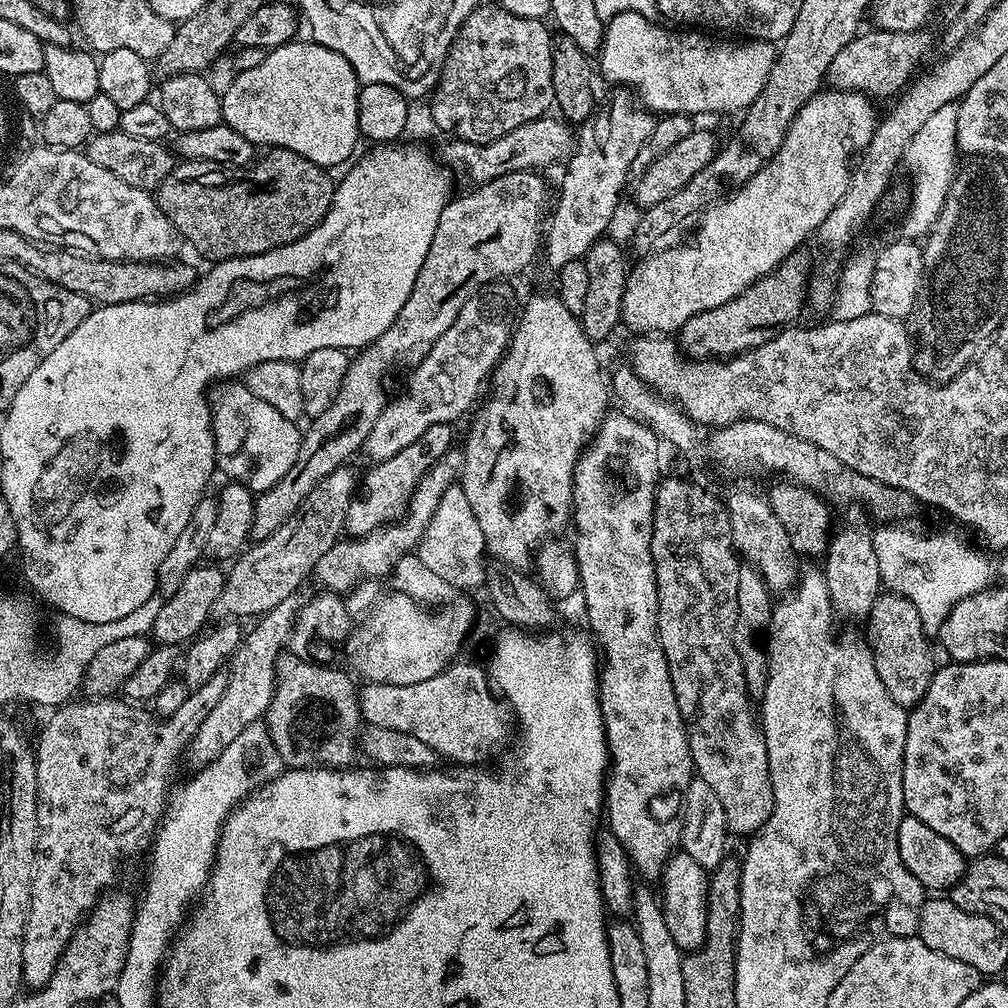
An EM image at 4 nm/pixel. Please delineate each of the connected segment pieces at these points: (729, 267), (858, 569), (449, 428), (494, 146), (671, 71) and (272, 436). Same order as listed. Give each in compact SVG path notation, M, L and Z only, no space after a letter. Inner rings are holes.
M821 90L816 95L810 97L802 106L802 110L798 110L798 114L792 122L790 128L786 130L786 138L782 142L780 149L774 154L774 158L770 158L770 162L766 166L762 166L762 170L758 170L758 174L754 174L754 178L750 178L750 182L746 182L742 187L732 195L724 197L723 200L712 205L699 217L700 229L696 232L696 237L689 244L680 244L677 248L664 248L661 252L656 252L653 256L645 258L641 264L633 263L627 275L625 282L625 294L622 298L621 314L623 323L629 324L634 331L640 332L636 334L676 334L682 325L690 322L690 318L694 318L698 314L702 314L706 310L714 310L714 306L722 306L726 302L730 302L734 298L738 298L738 294L742 294L747 290L753 282L761 280L766 274L772 272L781 264L787 256L793 255L797 251L796 248L808 235L815 233L822 226L822 222L826 222L826 214L830 214L830 210L834 210L834 206L838 206L838 202L842 199L842 194L846 194L846 186L852 177L852 165L857 159L859 153L863 152L865 146L870 142L870 138L876 133L878 123L878 115L872 109L872 104L867 95L855 90Z
M852 524L838 532L829 539L828 551L822 560L822 571L828 582L832 607L841 617L864 618L882 592L878 554L874 554L872 549L873 529L864 524Z
M444 424L430 427L416 442L411 442L404 450L395 454L394 457L388 458L380 463L375 463L368 473L363 473L362 483L357 487L356 494L350 502L346 532L349 537L359 538L368 536L371 532L377 531L393 522L399 521L404 513L408 511L408 503L412 501L416 487L427 472L445 456L453 447L452 444L453 425Z
M545 114L510 130L502 138L491 140L489 144L475 144L469 140L455 138L447 142L449 144L442 145L440 152L438 151L439 159L453 173L461 172L466 179L473 180L473 185L479 186L511 172L545 170L544 168L550 167L555 160L567 161L574 147L574 132L563 119Z
M623 12L617 16L611 17L607 21L604 30L604 39L600 42L600 50L598 53L598 72L601 77L605 76L612 84L625 84L628 88L633 88L636 91L635 99L647 111L653 114L679 114L681 116L699 117L699 112L736 112L749 108L754 102L754 98L758 98L758 94L762 94L762 86L766 86L766 78L770 74L770 70L776 61L776 53L778 51L775 43L766 40L750 40L745 39L741 42L736 38L717 38L712 34L701 34L696 30L676 30L680 32L671 32L663 23L655 24L655 19L643 16L642 14L634 14L633 12Z
M220 382L211 389L210 403L212 405L212 429L214 430L214 442L220 446L224 440L232 448L240 444L244 456L223 457L222 464L228 467L229 477L244 478L253 493L259 494L273 488L279 482L290 466L298 458L300 441L302 439L301 429L297 421L282 418L274 406L262 402L254 394L250 394L247 383L244 382Z

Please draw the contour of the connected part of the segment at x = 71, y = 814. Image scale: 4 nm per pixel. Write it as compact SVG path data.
M227 671L215 672L210 678L210 682L191 689L182 706L170 717L164 719L159 718L154 711L141 706L139 703L129 702L127 699L117 698L115 695L83 698L84 700L77 699L75 702L63 704L61 708L55 709L49 715L52 717L45 722L44 729L40 732L40 741L35 741L34 744L36 754L36 827L38 829L38 839L36 841L36 869L32 875L32 901L28 907L28 917L24 927L24 941L22 942L23 983L27 987L29 984L29 989L41 988L54 974L54 970L60 961L60 955L66 950L66 946L72 941L72 937L76 935L76 929L80 927L84 917L100 901L101 896L115 885L112 883L116 880L116 871L120 868L120 860L126 859L127 856L138 855L144 847L145 851L153 843L158 831L157 825L161 823L162 817L166 812L166 805L169 803L168 787L171 786L172 775L175 774L176 767L180 764L180 755L183 757L187 753L188 745L191 744L194 734L198 734L198 726L202 726L202 722L206 722L207 716L210 715L210 710L214 710L214 706L218 706L218 702L222 699L222 693L226 691L227 681Z

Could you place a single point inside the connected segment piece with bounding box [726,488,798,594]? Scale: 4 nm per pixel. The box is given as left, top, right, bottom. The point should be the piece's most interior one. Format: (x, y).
(758, 536)

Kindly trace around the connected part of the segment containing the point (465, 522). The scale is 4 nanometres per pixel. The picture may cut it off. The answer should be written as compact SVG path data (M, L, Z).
M459 483L442 494L442 502L438 502L438 510L434 510L434 518L430 518L418 545L418 555L431 573L438 574L453 589L485 587L486 545L482 526L478 526L478 518L474 518L474 510L470 510L470 502Z

